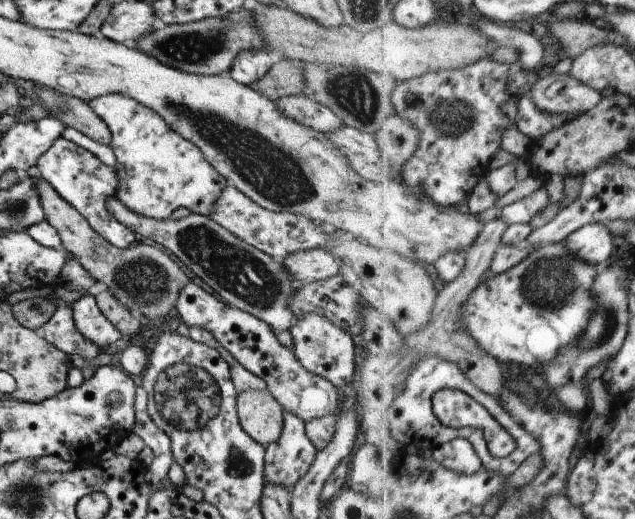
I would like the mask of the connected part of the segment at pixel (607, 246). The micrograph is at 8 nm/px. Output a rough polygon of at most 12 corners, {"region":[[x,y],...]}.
{"region":[[606,223],[588,224],[565,243],[597,268],[609,266],[615,233]]}

